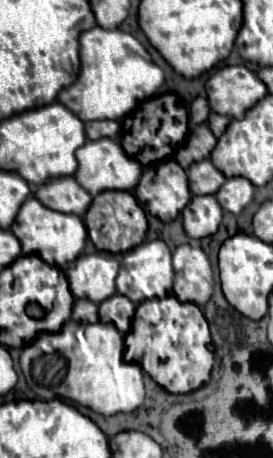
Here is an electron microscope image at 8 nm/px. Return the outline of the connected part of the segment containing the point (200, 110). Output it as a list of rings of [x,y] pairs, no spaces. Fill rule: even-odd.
[[[195,98],[189,108],[191,124],[203,124],[209,118],[209,112],[211,112],[211,108],[207,104],[207,98]]]

